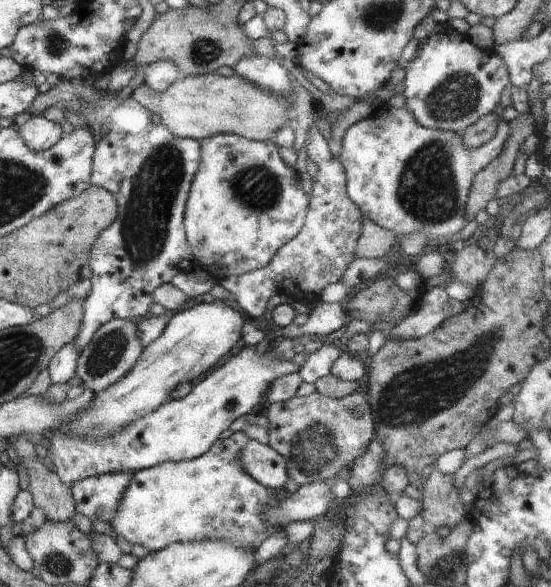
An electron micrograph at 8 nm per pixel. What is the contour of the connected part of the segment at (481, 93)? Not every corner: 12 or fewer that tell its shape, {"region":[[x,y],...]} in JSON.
{"region":[[453,28],[406,67],[419,125],[462,134],[500,104],[506,63]]}

